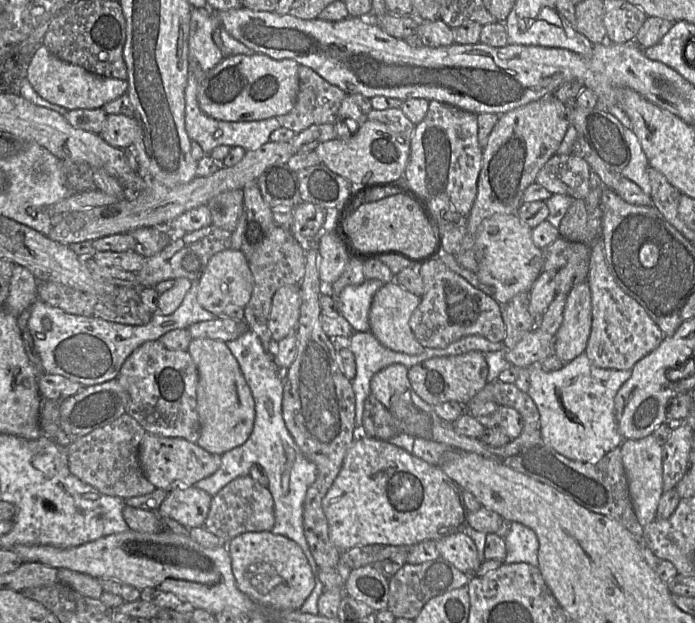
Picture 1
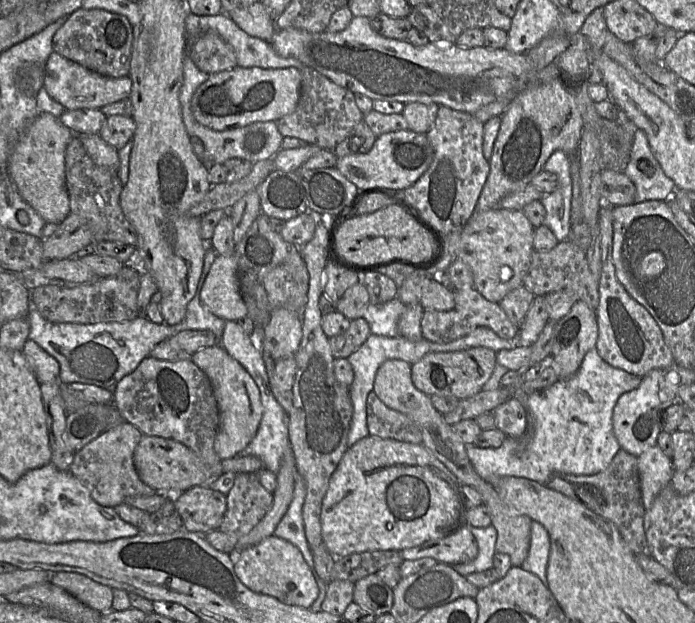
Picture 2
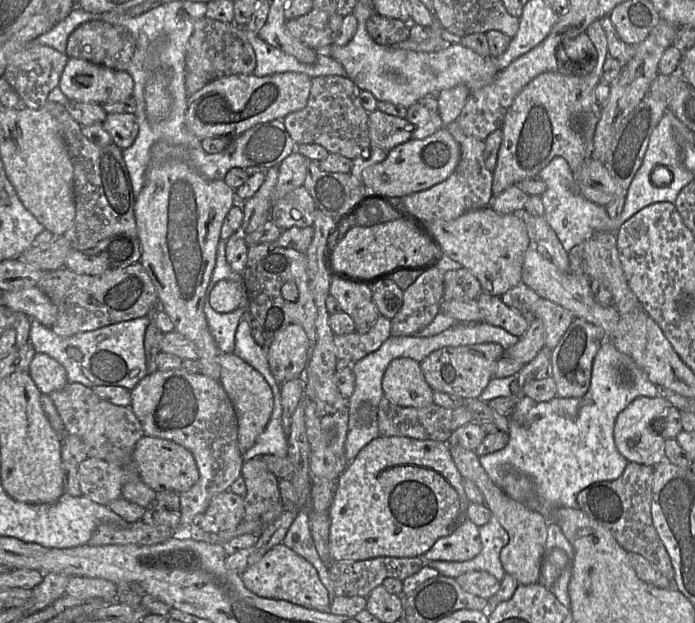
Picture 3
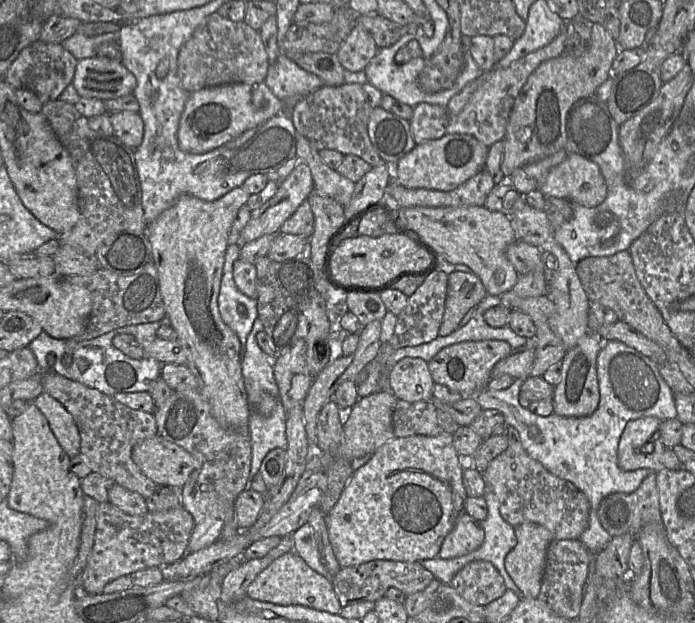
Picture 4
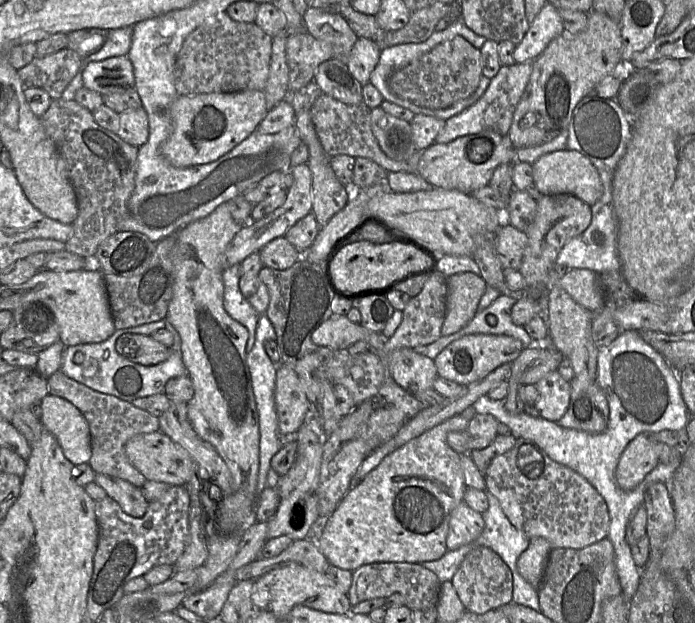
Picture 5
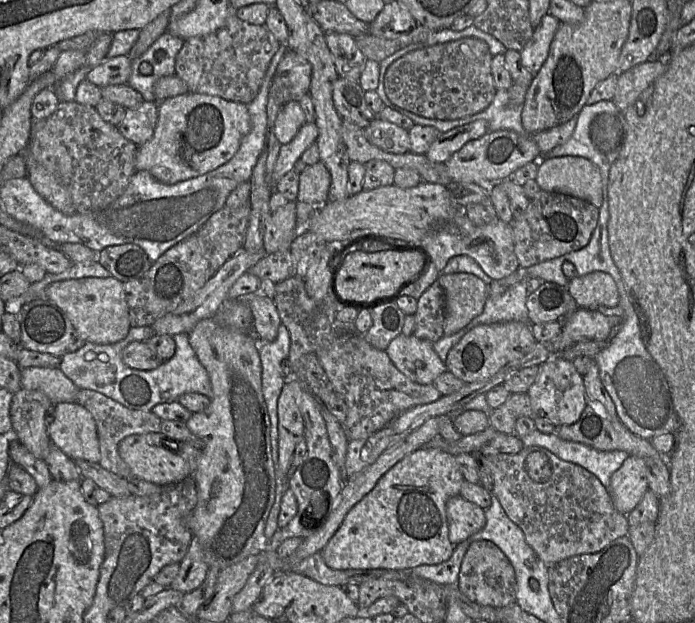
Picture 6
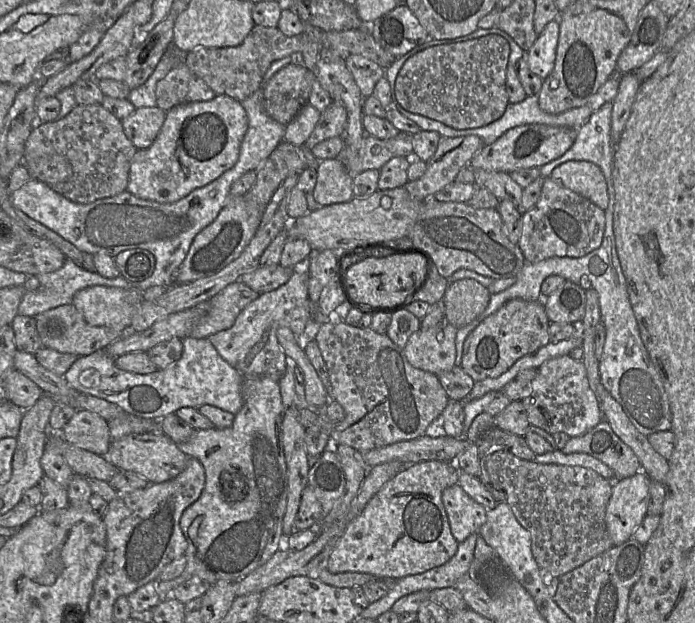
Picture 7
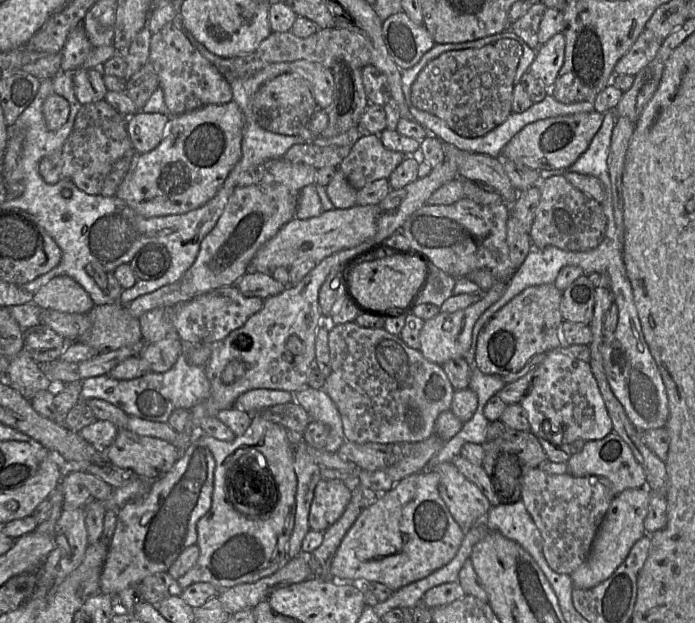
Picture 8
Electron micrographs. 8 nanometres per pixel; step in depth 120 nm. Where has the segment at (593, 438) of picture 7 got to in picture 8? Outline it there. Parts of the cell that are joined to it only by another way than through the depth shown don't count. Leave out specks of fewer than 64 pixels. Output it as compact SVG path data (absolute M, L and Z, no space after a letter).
M615 431L600 440L586 441L579 453L567 462L567 473L574 477L597 476L608 480L614 496L630 488L646 487L643 467L635 459L630 447Z

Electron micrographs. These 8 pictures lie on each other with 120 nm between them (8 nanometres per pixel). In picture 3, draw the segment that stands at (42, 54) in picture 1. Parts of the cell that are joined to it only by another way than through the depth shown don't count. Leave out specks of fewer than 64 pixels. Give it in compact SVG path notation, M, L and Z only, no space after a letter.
M69 58L58 88L70 101L103 105L130 98L133 95L134 80L127 71Z

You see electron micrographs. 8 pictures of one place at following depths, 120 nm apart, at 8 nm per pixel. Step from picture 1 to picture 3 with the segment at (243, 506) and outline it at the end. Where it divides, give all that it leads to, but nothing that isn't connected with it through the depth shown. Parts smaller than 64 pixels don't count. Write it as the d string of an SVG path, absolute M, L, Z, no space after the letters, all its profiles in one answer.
M261 456L244 461L241 477L246 485L243 521L259 520L280 501L279 479L269 471Z

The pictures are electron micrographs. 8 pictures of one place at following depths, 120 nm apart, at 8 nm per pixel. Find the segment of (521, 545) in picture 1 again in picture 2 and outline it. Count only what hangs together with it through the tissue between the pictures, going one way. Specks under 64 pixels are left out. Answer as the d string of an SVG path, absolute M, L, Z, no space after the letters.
M532 520L531 540L528 556L521 568L535 574L547 586L547 565L550 553L548 531L540 523Z

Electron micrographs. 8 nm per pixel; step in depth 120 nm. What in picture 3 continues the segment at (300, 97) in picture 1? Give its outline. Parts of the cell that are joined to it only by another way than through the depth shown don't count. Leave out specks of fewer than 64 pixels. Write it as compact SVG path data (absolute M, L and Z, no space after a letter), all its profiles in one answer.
M319 76L311 79L311 88L306 106L288 114L283 120L285 128L296 144L317 144L329 151L343 155L351 160L369 158L371 140L368 132L369 113L360 100L360 89L348 77Z

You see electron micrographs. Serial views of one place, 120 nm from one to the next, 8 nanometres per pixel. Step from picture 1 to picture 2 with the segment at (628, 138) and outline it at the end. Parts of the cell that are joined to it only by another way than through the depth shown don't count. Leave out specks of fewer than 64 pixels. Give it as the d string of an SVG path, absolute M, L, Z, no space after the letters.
M640 129L635 133L631 160L624 173L636 187L633 204L664 201L677 190L674 182L663 172L651 151L647 136Z

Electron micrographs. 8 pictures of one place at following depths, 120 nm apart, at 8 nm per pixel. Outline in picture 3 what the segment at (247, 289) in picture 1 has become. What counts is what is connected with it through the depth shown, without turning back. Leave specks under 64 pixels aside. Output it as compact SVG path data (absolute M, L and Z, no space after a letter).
M242 279L217 282L209 293L208 302L218 313L230 313L238 308L246 308L247 293Z

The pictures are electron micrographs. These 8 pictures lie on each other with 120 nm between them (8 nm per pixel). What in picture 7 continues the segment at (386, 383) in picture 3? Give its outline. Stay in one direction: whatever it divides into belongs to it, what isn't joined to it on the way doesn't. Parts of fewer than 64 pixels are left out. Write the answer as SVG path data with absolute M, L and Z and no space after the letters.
M444 321L428 329L419 329L408 339L403 352L415 368L440 375L457 365L457 327Z

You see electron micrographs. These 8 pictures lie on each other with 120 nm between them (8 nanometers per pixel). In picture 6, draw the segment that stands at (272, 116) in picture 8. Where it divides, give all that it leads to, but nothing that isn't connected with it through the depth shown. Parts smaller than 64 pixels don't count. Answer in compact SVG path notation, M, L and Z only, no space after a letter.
M288 48L277 67L269 92L281 106L291 101L299 102L309 94L311 79L310 62Z

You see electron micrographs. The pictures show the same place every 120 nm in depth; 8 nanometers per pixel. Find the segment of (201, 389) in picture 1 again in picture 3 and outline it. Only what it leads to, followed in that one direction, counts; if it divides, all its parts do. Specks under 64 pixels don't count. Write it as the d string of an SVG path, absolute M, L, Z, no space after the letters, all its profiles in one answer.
M221 353L219 383L231 400L238 424L238 446L244 453L266 428L273 410L273 392L263 376L234 353Z

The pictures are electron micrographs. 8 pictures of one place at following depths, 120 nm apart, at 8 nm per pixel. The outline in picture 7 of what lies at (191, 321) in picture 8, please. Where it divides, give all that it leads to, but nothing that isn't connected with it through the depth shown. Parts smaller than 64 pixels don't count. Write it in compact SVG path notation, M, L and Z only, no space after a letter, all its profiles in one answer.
M241 280L229 284L205 301L208 302L208 310L196 322L189 336L197 339L208 338L231 328L240 312L258 296L256 291Z

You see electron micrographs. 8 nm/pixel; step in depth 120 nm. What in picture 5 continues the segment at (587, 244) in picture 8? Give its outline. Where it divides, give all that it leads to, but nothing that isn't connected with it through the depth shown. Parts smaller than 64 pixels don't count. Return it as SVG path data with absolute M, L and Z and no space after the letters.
M571 194L542 195L537 201L535 217L525 231L528 245L519 267L528 287L545 284L562 247L582 234L589 226L591 218L591 206Z

